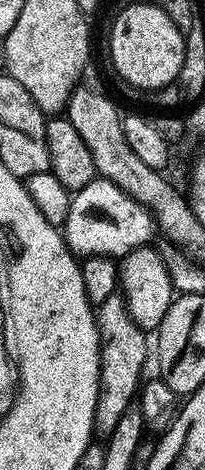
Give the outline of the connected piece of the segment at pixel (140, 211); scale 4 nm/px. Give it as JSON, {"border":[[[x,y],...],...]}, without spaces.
{"border":[[[97,177],[85,189],[74,192],[69,207],[69,217],[61,228],[67,246],[76,256],[110,255],[122,257],[133,249],[150,244],[151,234],[156,233],[157,223],[152,212],[116,183]]]}

